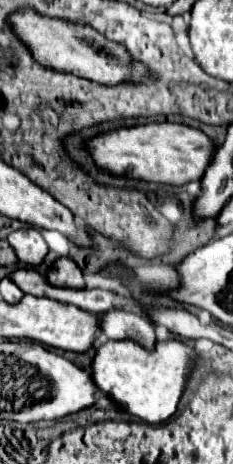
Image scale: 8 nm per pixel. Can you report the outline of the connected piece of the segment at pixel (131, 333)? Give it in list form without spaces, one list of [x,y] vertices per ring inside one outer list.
[[[109,310],[101,320],[101,332],[109,340],[131,340],[147,350],[153,350],[157,344],[155,326],[141,314],[129,314],[125,310]]]

